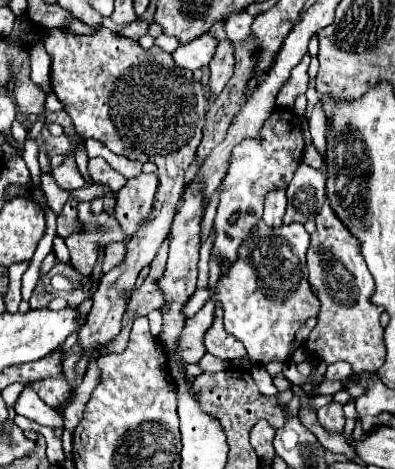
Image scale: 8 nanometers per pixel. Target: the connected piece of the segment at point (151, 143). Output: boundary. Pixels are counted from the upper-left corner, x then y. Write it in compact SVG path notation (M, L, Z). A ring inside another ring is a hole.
M56 27L44 35L44 47L52 59L52 65L50 65L52 89L58 97L58 101L62 101L68 115L72 117L78 133L84 139L92 137L92 139L102 141L110 151L114 151L118 155L126 155L126 157L142 161L142 163L146 163L146 161L156 163L158 177L160 177L158 179L160 185L158 185L156 199L154 199L154 209L152 209L146 225L142 225L142 229L126 243L128 255L126 255L124 263L120 263L118 267L114 267L110 273L106 273L100 279L100 285L94 293L94 307L92 307L84 327L80 329L78 339L80 339L86 355L92 355L96 345L102 345L102 343L110 341L114 335L118 335L120 321L122 321L122 315L126 309L126 297L134 291L134 283L136 283L140 269L150 265L150 261L154 259L154 253L158 253L158 245L162 245L162 241L170 233L170 225L172 225L172 219L176 215L176 207L180 205L180 195L186 185L186 171L192 165L194 155L196 155L196 147L202 139L202 127L204 127L204 115L206 115L206 95L204 95L202 83L196 83L192 79L192 71L186 71L186 69L180 69L178 65L174 65L172 57L168 53L164 53L160 47L154 45L152 49L142 49L138 41L132 41L126 37L116 37L106 27L102 27L94 35L74 35L74 33L68 33L68 31Z

